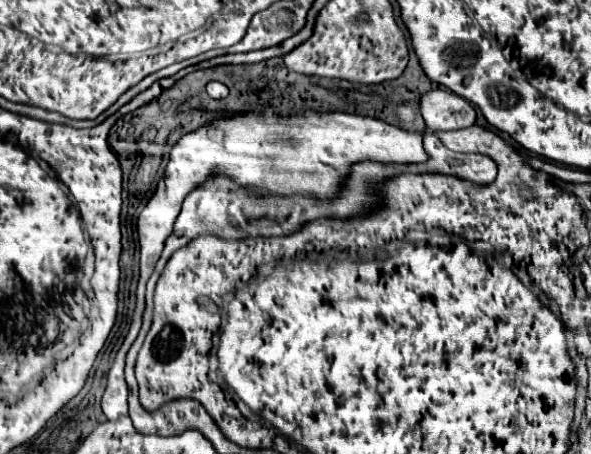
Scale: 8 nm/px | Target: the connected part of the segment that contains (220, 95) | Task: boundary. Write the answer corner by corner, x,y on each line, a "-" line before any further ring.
211,81
211,83
207,85
207,93
209,93
209,97
213,97
213,99
225,99
225,97
229,95
229,89
227,89
223,83
219,83
219,81

